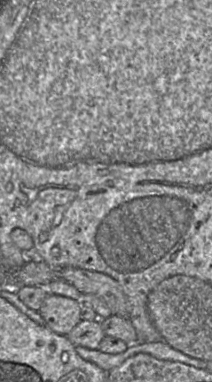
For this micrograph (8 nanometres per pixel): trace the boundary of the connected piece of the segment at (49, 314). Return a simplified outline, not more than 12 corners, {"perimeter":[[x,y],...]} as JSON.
{"perimeter":[[51,293],[38,312],[66,336],[81,321],[78,301]]}

